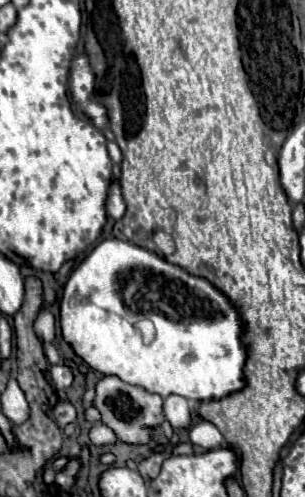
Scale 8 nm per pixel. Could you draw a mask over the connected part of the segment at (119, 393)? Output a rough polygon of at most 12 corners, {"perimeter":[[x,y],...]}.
{"perimeter":[[117,376],[95,408],[119,442],[145,446],[165,422],[163,398]]}

